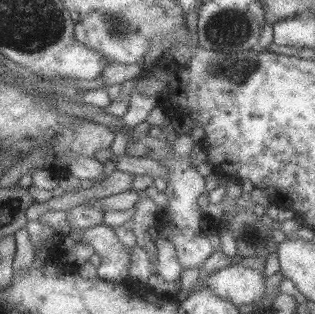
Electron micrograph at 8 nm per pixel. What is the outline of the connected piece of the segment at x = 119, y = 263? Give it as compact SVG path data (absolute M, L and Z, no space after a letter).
M102 223L99 225L90 226L90 228L84 228L84 230L79 230L80 236L79 242L76 242L71 236L70 239L74 243L88 244L92 246L92 250L95 254L100 257L100 264L96 270L96 276L102 280L110 282L130 282L130 277L128 277L128 266L130 266L130 251L129 248L118 242L118 234L116 230L110 228L109 226L104 226Z

